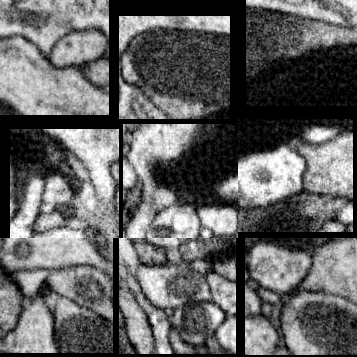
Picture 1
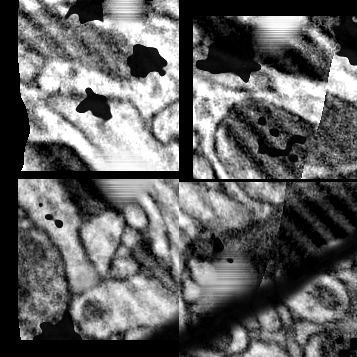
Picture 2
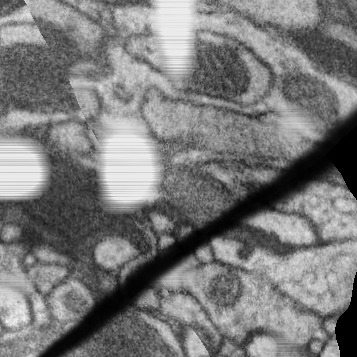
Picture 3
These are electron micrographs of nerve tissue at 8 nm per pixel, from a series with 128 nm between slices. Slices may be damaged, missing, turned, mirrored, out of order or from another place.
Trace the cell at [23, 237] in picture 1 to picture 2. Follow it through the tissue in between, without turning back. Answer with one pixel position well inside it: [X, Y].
[100, 237]

